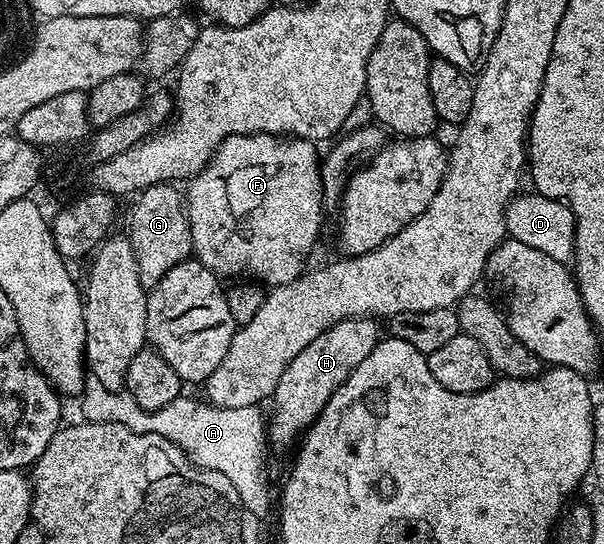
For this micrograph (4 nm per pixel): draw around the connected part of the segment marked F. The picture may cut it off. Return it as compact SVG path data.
M277 133L226 137L207 166L185 185L191 248L199 262L224 278L244 273L244 278L267 287L284 285L301 276L305 271L303 260L310 255L323 225L321 153L315 149L316 142Z

